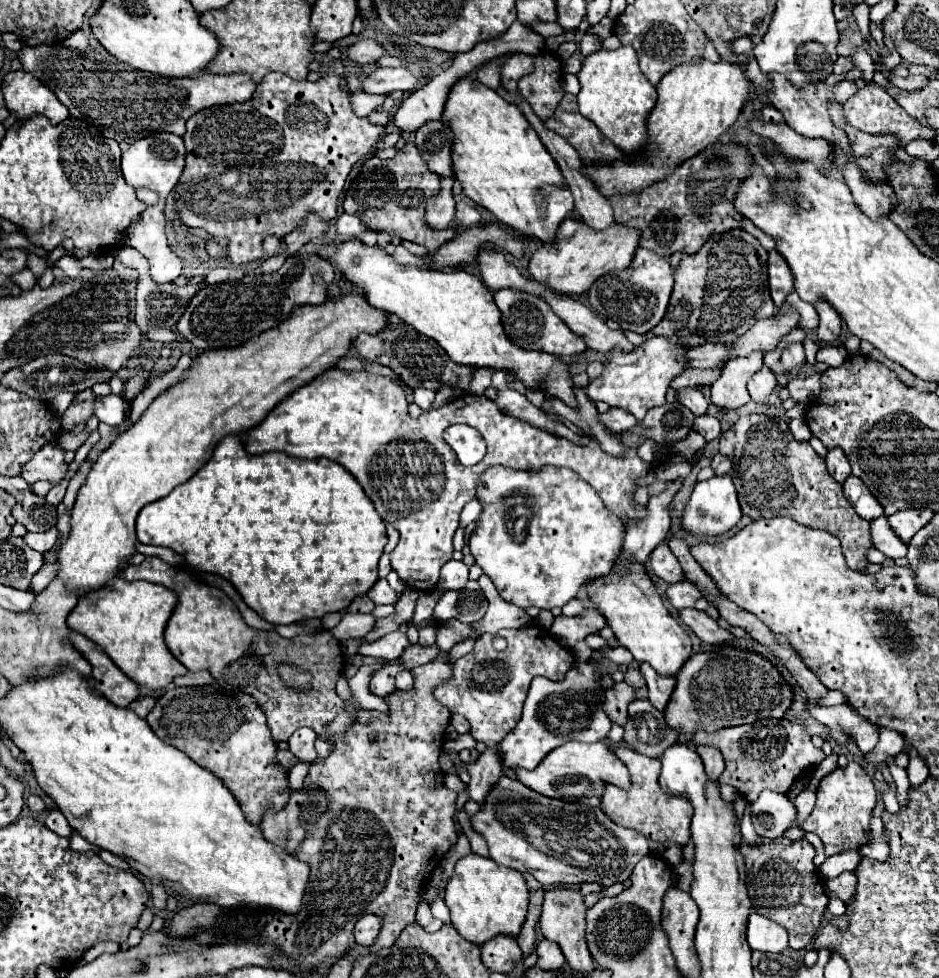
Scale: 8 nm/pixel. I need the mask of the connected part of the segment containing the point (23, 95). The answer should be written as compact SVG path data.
M23 69L5 75L3 97L7 109L15 113L17 119L25 119L25 115L31 113L43 113L51 123L61 123L69 115L67 107L47 85Z

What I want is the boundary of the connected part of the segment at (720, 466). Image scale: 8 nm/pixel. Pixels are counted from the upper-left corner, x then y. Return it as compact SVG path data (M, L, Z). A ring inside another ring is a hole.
M717 453L717 455L713 457L713 461L711 461L711 467L715 469L715 475L725 475L727 471L731 471L733 463L731 463L731 459L729 459L727 455Z

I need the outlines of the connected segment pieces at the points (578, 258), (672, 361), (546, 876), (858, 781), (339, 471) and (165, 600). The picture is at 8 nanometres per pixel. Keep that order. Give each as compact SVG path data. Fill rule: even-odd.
M565 219L557 231L557 239L553 247L539 247L529 261L531 277L543 281L553 291L561 291L563 295L581 295L585 293L597 277L627 269L633 261L633 255L639 247L641 231L625 227L621 223L613 223L613 227L597 231L589 227L583 219Z
M663 335L649 337L643 345L633 347L633 351L621 351L619 347L605 353L603 373L589 381L587 385L587 397L597 403L605 401L609 407L625 409L627 413L635 415L637 421L643 421L645 413L651 407L665 403L665 393L669 389L669 383L685 369L689 369L687 361L689 347L673 341Z
M501 775L491 787L481 809L471 817L471 825L487 841L491 859L521 873L531 873L543 887L557 883L599 883L603 887L623 883L637 861L649 853L649 841L645 835L635 829L615 825L599 807L539 795L507 775Z
M849 761L845 767L837 767L833 773L825 775L817 787L817 803L811 815L801 825L805 831L813 831L819 835L819 839L825 845L825 855L837 855L847 849L859 849L861 843L865 843L865 831L869 831L871 813L875 807L875 787L871 777L865 773L865 769Z
M227 435L213 451L213 457L183 485L175 487L167 497L153 501L149 505L145 505L137 517L137 539L141 543L147 545L159 545L159 547L169 547L175 553L183 555L189 565L197 567L201 571L207 573L217 573L221 577L225 577L227 581L231 581L235 585L235 589L241 593L243 601L265 621L273 623L273 625L289 625L289 623L297 623L303 619L311 619L311 617L323 617L325 613L333 613L333 611L341 611L347 609L349 603L353 601L353 597L367 593L373 583L379 579L377 575L377 561L383 555L383 547L387 545L387 533L385 533L385 523L383 519L377 515L371 499L365 495L363 487L359 485L359 481L339 463L319 457L319 459L311 459L311 461L301 461L301 459L293 459L285 453L267 453L267 455L249 455L245 451L245 445L241 443L243 435Z
M117 577L109 583L109 587L105 587L105 591L79 597L77 607L67 617L67 625L73 631L81 631L87 639L93 639L93 643L97 643L129 679L147 689L159 691L165 689L177 675L187 673L163 641L163 631L175 605L175 591L163 585Z

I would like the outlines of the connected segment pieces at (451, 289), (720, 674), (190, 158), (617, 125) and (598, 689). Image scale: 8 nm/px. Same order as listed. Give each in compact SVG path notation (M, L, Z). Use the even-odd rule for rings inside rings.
M359 239L319 245L317 255L339 269L349 283L359 287L369 305L397 315L419 333L435 339L447 351L451 361L461 365L511 369L525 383L525 387L539 387L537 383L547 379L545 391L573 407L573 383L567 365L553 355L525 351L515 347L515 343L509 343L509 339L505 339L505 331L501 331L501 313L497 311L493 295L479 277L465 271L443 273L401 265L383 247L365 245Z
M719 645L713 651L691 655L677 673L677 687L665 707L665 719L671 727L677 727L679 733L695 733L699 729L717 731L757 719L781 719L791 703L793 687L787 685L767 657L749 649Z
M269 73L263 77L263 81L257 85L257 91L253 95L253 99L249 103L235 103L235 105L215 105L215 107L207 107L197 111L189 121L187 121L187 133L183 135L185 141L185 149L187 149L187 163L183 169L183 175L179 179L179 183L175 185L175 203L177 203L177 215L181 217L181 221L189 227L201 227L205 229L209 235L219 235L225 237L229 241L227 247L227 259L235 265L239 263L247 263L247 261L259 261L263 259L263 249L261 243L267 235L277 235L277 237L285 237L289 231L297 229L303 221L303 217L309 211L319 213L323 219L337 219L337 203L345 185L345 179L351 171L351 167L355 163L359 163L369 151L371 147L377 143L377 139L383 135L385 127L383 125L373 125L369 121L369 117L357 117L353 107L351 107L351 93L347 89L341 89L341 77L335 73L323 75L317 81L295 81L285 73ZM225 173L235 173L237 175L237 183L199 183L199 181L207 181L207 179L215 179L217 175L225 175Z
M619 47L615 51L601 49L585 57L577 77L581 83L581 91L577 95L581 115L591 119L599 131L627 155L643 151L649 143L647 119L655 107L657 89L639 69L633 47Z
M575 663L563 681L549 681L545 677L535 677L523 705L523 717L513 731L501 741L501 755L505 767L525 767L533 769L541 759L555 747L567 741L595 743L603 741L611 729L611 719L603 709L605 689L597 681L605 675L603 663Z

